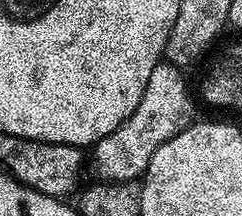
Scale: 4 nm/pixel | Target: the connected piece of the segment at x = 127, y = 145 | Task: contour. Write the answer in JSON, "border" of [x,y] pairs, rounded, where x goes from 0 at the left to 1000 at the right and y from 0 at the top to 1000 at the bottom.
{"border":[[[669,282],[620,338],[620,375],[603,375],[603,412],[587,431],[587,468],[570,468],[570,505],[521,542],[521,560],[471,616],[421,634],[372,699],[372,792],[401,833],[438,847],[541,847],[591,815],[620,764],[620,727],[653,708],[653,671],[702,653],[752,597],[802,565],[793,532],[793,458],[777,444],[777,403],[760,389],[748,315]]]}

